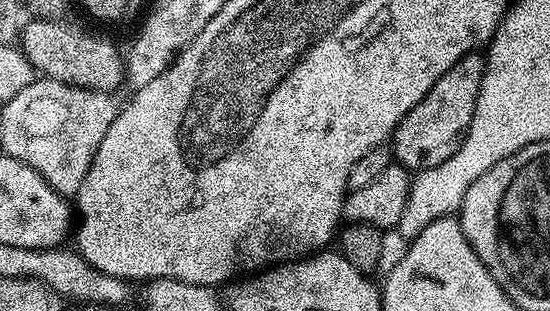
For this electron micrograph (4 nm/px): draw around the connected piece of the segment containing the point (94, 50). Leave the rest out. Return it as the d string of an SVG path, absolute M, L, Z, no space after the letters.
M43 18L27 21L20 31L20 45L24 56L34 65L35 71L55 78L64 84L85 90L114 92L124 82L124 54L106 38L89 34L86 30L73 30L65 22L49 22Z

